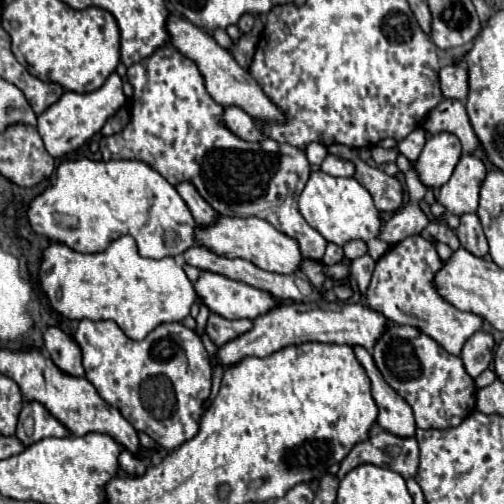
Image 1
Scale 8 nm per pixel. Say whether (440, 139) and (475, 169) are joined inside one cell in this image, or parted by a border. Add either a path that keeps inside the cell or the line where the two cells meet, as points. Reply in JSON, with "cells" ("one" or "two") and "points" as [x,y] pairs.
{"cells":"two","points":[[436,191],[449,181],[463,152]]}

